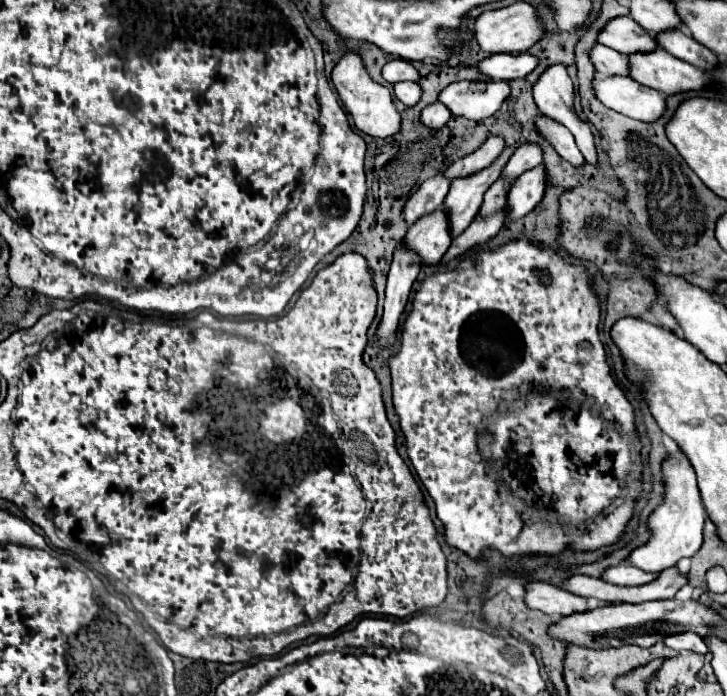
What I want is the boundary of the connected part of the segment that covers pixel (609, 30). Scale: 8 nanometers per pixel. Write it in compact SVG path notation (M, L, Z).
M627 16L611 20L599 34L599 44L609 46L621 54L649 54L659 48L655 36L647 34L647 30L643 30L633 18Z

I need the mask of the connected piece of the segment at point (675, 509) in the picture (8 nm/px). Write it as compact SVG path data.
M677 450L667 458L667 462L663 462L663 476L665 476L665 500L649 518L653 538L645 546L635 548L627 560L629 564L645 572L661 572L665 568L671 568L681 558L691 558L703 544L703 526L707 522L707 514L701 502L695 472L681 450Z

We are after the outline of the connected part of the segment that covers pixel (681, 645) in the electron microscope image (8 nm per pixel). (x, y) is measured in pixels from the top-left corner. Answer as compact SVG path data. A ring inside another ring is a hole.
M691 632L667 636L663 642L665 642L669 648L677 650L677 652L683 652L683 650L691 650L691 652L697 652L697 654L707 654L707 652L709 652L709 648L707 648L707 644L703 642L703 638L699 638L697 634L691 634Z

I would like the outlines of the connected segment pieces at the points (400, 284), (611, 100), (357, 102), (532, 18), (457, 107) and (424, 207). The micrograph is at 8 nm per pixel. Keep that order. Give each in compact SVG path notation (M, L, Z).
M399 242L393 252L393 262L391 262L391 268L387 274L383 320L377 328L381 348L389 346L395 340L399 318L409 302L411 286L419 274L419 268L421 268L419 256L413 250L405 248L403 242Z
M609 76L595 78L593 90L597 98L611 110L629 116L639 122L657 122L665 114L665 96L653 88L647 88L633 78Z
M355 52L345 54L339 60L339 64L333 68L333 84L335 84L343 104L347 106L349 114L353 116L355 128L359 132L369 134L373 138L391 138L401 130L401 114L397 112L397 108L393 104L391 92L371 80L371 76L367 74L367 70L363 66L363 60Z
M515 2L513 6L485 12L475 22L475 38L479 46L489 54L527 52L533 44L537 44L543 38L543 34L545 34L545 26L529 2Z
M479 80L479 82L455 82L449 84L439 100L449 106L455 116L469 120L485 120L493 116L503 100L511 94L507 80Z
M437 174L429 180L425 180L417 192L413 192L405 204L403 218L407 224L417 222L421 216L429 214L431 210L437 210L443 204L443 198L447 196L451 186L451 180L443 174Z

